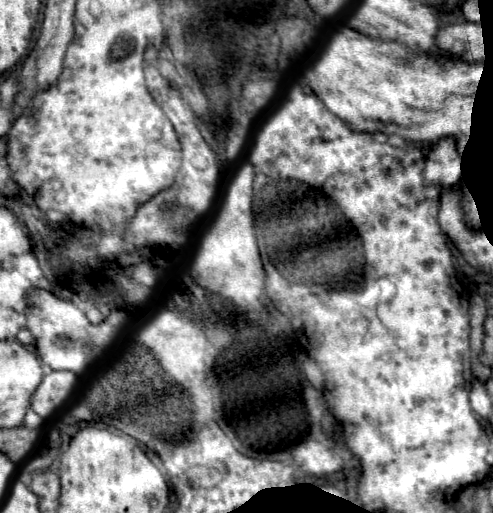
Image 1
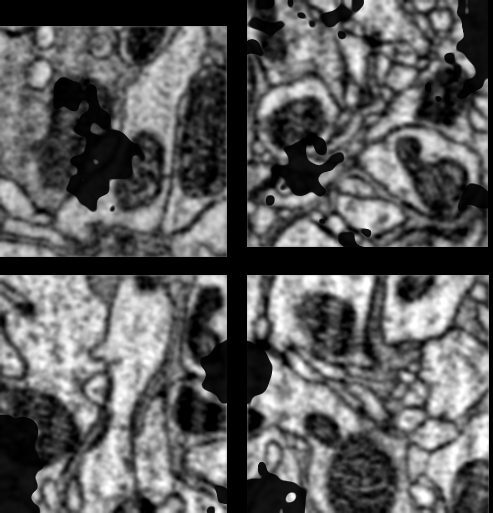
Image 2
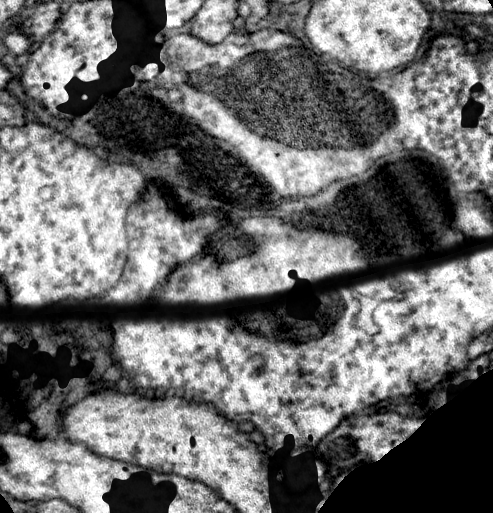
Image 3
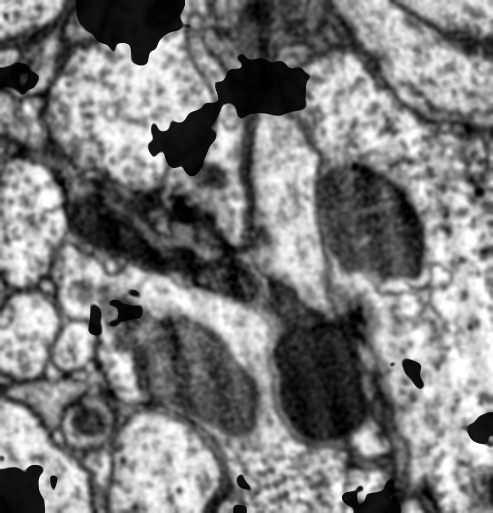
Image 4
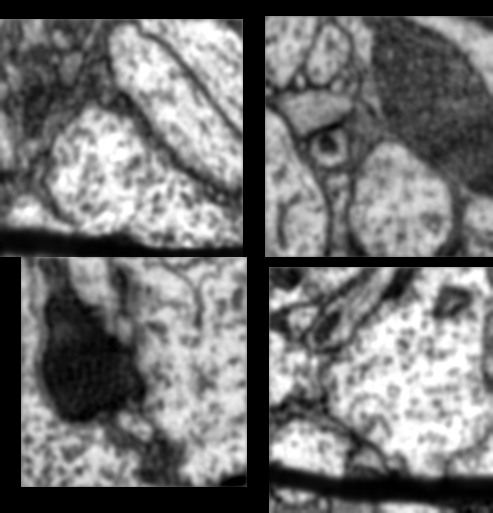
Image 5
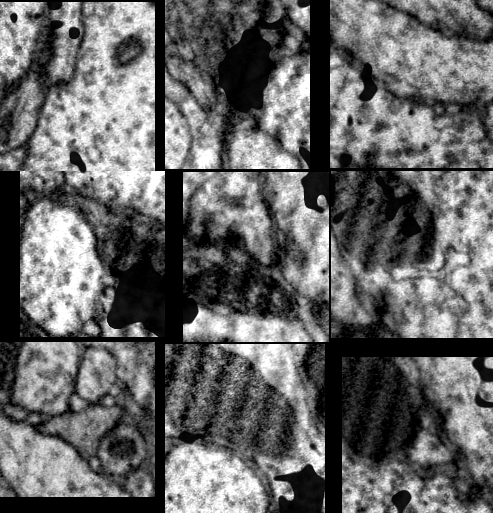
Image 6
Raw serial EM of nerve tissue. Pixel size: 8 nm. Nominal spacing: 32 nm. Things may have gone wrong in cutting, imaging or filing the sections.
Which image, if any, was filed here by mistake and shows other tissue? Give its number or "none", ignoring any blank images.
2

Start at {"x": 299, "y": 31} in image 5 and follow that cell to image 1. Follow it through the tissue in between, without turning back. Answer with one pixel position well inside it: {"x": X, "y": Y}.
{"x": 3, "y": 380}

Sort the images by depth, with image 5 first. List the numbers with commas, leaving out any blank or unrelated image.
5, 3, 6, 4, 1

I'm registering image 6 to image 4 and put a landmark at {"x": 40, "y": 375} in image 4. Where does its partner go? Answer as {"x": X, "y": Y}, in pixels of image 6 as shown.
{"x": 67, "y": 407}

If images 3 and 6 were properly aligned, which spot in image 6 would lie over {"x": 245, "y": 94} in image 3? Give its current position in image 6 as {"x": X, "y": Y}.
{"x": 175, "y": 360}

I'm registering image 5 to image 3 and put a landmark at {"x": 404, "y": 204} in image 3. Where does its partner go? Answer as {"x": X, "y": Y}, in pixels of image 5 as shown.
{"x": 82, "y": 363}

